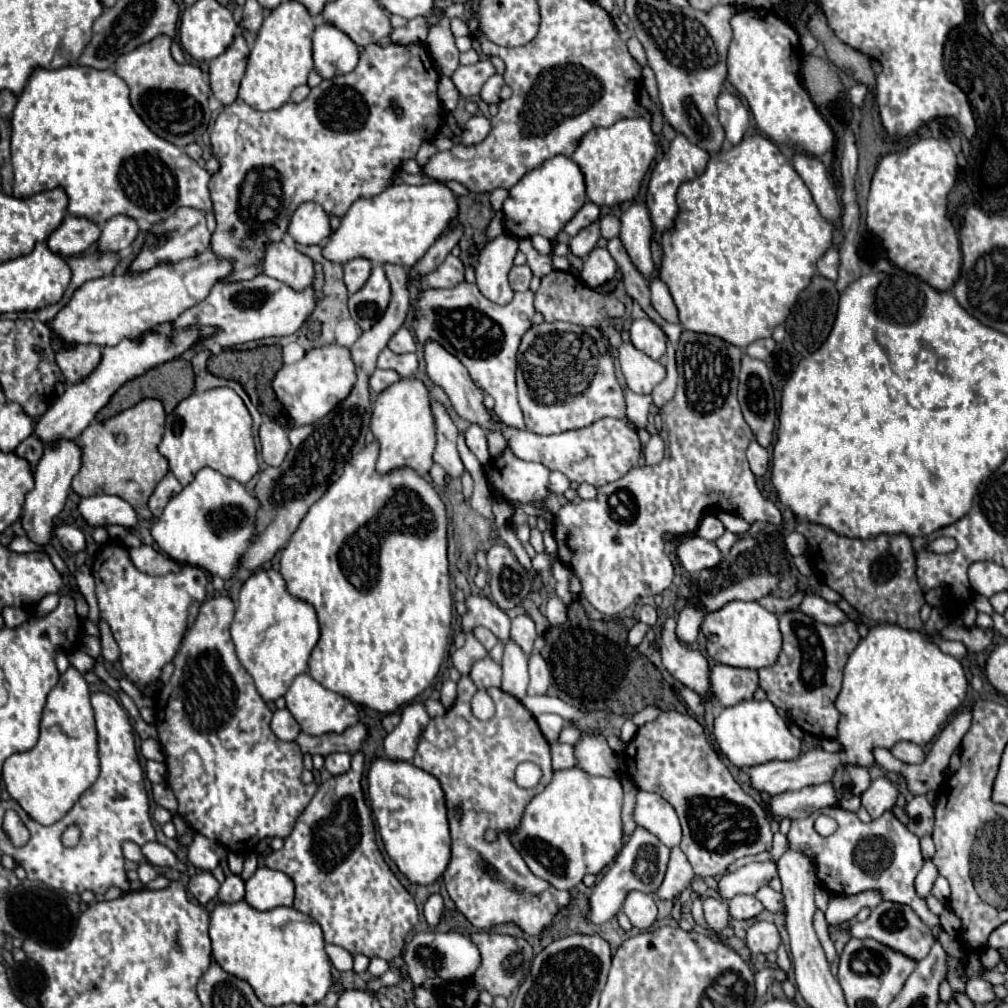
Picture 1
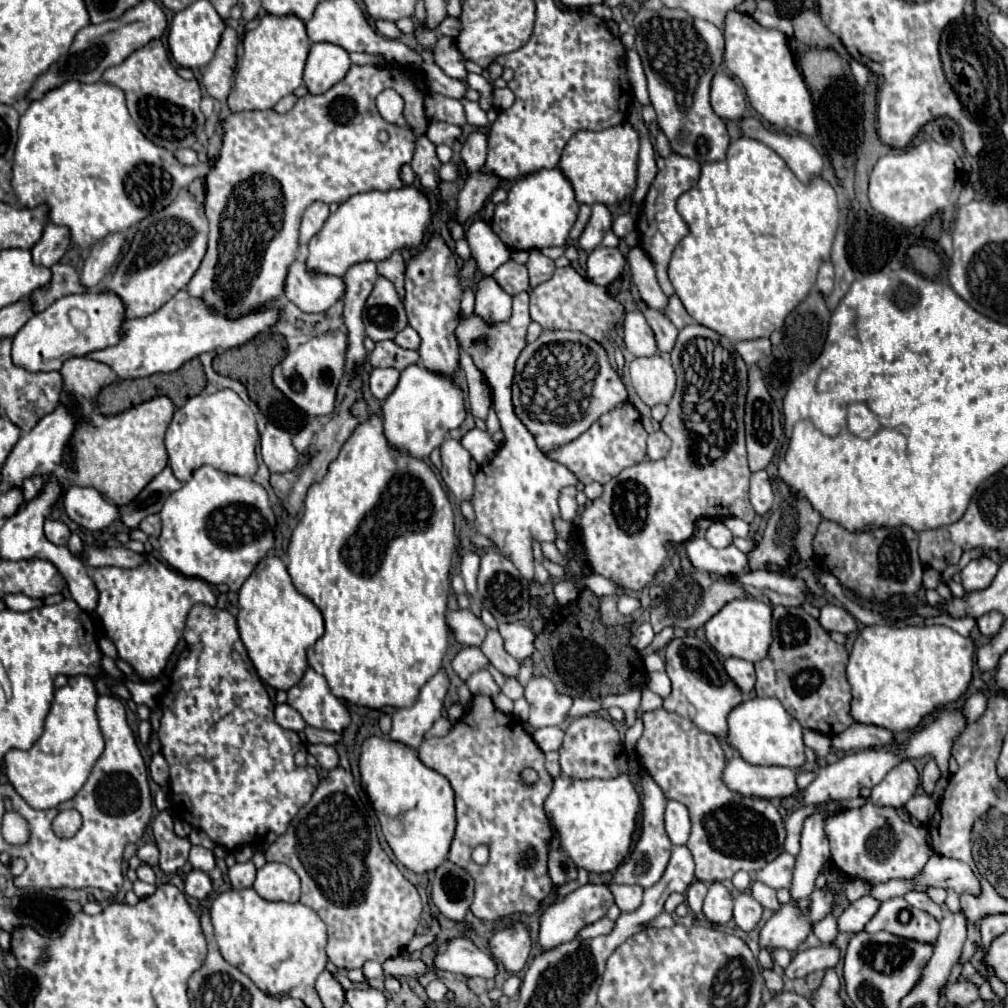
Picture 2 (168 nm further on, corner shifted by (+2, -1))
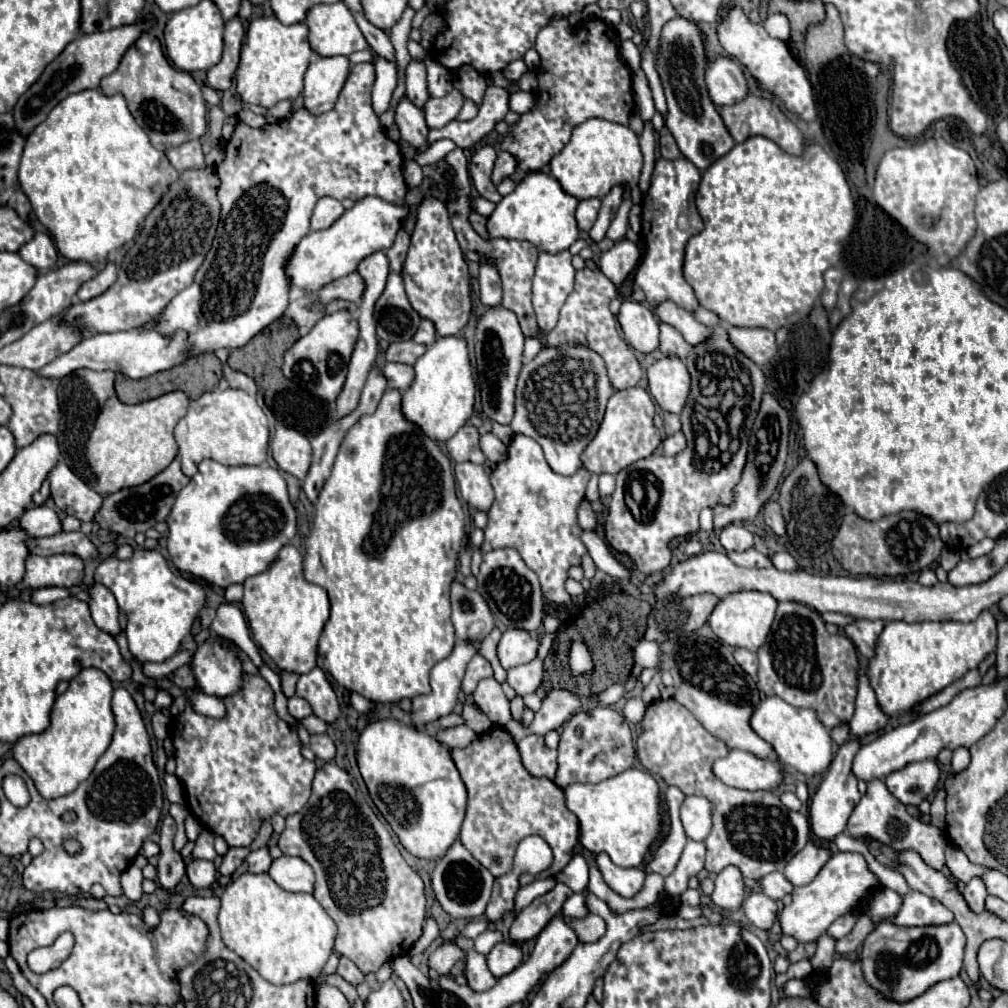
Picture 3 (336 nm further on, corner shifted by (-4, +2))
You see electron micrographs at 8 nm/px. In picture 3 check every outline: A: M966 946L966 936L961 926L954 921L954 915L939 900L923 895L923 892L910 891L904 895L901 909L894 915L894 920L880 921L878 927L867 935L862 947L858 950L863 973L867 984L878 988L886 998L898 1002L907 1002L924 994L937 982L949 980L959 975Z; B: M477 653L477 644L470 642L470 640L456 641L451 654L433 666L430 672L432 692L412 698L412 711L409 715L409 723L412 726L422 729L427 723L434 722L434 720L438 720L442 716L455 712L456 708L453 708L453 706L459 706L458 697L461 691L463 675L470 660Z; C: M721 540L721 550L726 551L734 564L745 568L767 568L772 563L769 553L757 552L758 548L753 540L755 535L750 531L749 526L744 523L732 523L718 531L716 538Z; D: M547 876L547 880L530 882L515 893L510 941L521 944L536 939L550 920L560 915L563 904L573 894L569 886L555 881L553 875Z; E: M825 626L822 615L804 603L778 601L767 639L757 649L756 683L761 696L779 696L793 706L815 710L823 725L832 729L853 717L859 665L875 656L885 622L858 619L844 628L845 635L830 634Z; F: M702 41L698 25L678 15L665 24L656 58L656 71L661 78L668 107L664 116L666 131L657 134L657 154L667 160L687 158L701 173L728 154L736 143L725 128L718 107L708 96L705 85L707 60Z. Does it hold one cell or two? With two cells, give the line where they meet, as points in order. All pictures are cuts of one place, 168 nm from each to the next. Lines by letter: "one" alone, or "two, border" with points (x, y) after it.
A: two, border (954, 921), (919, 926), (899, 925), (891, 922)
B: one
C: two, border (755, 546), (746, 550), (733, 550), (727, 553)
D: two, border (557, 883), (541, 895), (535, 897), (516, 915)
E: two, border (845, 635), (852, 641), (861, 660)
F: two, border (665, 131), (672, 136), (682, 156)

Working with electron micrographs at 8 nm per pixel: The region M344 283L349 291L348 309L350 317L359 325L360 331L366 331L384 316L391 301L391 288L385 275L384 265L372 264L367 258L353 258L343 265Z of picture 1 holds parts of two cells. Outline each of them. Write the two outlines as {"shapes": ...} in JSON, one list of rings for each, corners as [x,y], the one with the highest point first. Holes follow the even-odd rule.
{"shapes":[[[[353,258],[343,265],[344,283],[349,295],[355,294],[363,288],[369,276],[371,276],[373,264],[367,258]]],[[[373,264],[371,276],[363,288],[348,298],[350,317],[366,331],[384,316],[391,301],[391,288],[384,265]]]]}

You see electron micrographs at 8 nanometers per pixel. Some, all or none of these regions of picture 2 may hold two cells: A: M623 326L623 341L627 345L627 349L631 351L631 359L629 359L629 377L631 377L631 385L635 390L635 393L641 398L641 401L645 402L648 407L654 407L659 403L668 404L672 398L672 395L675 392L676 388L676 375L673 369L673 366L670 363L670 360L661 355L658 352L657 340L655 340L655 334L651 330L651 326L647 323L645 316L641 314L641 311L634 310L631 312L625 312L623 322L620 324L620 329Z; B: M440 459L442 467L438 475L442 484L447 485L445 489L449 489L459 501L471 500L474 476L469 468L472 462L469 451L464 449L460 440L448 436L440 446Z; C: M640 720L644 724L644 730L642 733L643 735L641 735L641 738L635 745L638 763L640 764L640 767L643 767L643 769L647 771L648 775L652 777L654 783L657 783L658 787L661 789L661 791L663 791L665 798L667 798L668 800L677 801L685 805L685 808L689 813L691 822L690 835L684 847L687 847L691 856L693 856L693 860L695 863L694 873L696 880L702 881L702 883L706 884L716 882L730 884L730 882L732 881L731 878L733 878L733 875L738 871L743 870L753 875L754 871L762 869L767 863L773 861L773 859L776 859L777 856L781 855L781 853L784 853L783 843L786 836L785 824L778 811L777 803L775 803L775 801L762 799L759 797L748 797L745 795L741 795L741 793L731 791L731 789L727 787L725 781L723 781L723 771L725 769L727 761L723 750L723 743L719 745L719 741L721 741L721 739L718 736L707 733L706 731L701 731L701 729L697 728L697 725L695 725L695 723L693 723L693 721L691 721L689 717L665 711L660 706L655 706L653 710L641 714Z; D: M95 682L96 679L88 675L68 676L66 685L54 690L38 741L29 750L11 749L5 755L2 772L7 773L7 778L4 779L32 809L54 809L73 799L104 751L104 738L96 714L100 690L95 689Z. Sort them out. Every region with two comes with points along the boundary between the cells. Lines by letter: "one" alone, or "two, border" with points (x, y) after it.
A: two, border (658, 353), (650, 356), (631, 357)
B: one
C: one
D: one

